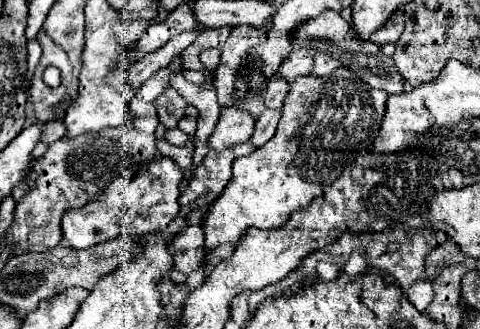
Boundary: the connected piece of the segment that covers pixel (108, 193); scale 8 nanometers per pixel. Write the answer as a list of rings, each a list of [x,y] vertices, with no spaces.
[[[161,156],[155,162],[147,162],[145,166],[141,166],[133,178],[127,176],[119,176],[111,182],[111,186],[105,186],[95,200],[91,200],[89,204],[77,208],[77,210],[69,210],[63,214],[61,218],[61,232],[63,232],[63,240],[69,248],[91,248],[95,244],[101,244],[105,240],[111,240],[115,236],[127,234],[127,236],[141,236],[141,234],[151,234],[151,232],[161,232],[169,226],[169,222],[179,214],[181,204],[179,204],[179,182],[183,180],[183,172],[179,168],[179,164],[175,160],[171,160],[169,156]]]

